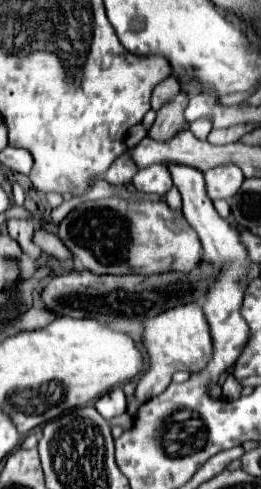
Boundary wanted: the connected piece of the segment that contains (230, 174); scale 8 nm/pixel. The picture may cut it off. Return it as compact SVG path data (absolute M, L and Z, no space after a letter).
M223 164L215 166L205 172L205 182L207 182L207 194L211 200L223 198L229 200L243 184L245 176L235 164Z

